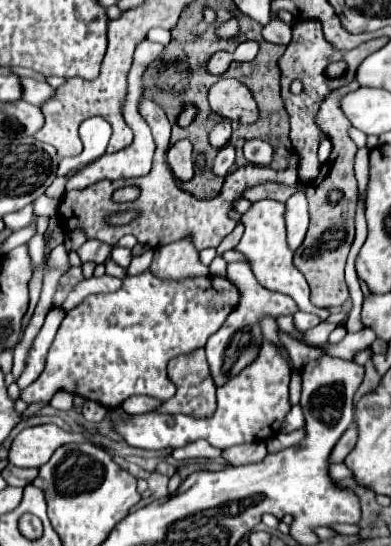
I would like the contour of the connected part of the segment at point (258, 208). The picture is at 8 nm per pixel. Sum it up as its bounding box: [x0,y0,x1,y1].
[237,199,329,321]

